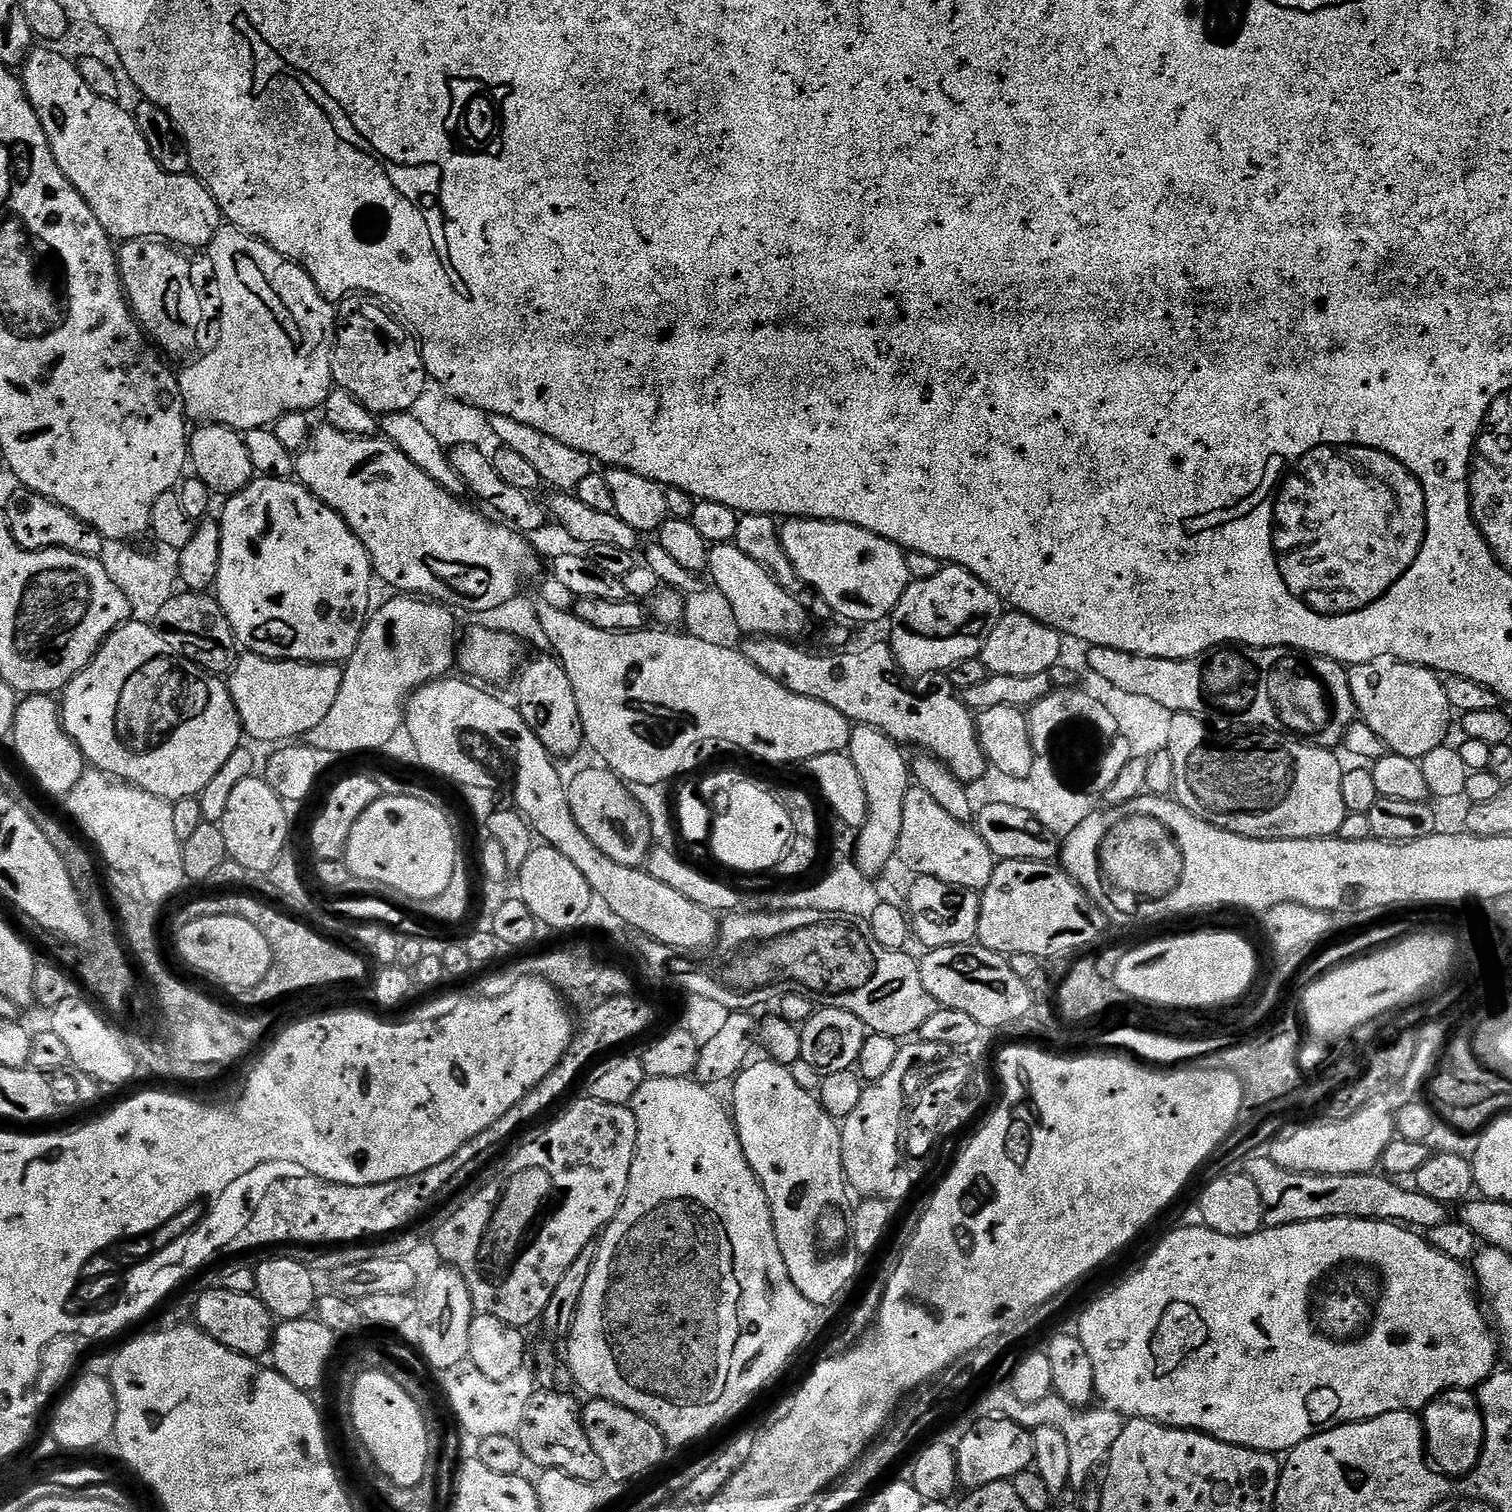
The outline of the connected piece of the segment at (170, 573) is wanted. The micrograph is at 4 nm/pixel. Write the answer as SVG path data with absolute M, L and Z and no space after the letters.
M105 540L99 560L131 604L133 617L141 623L151 623L175 595L179 583L179 549L159 545L152 554L144 554L122 540Z

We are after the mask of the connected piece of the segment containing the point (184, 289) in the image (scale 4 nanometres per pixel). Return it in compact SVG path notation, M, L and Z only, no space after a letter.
M158 239L125 241L118 250L117 264L124 284L125 295L142 329L151 341L169 357L190 353L198 342L198 330L204 320L204 308L200 294L192 278L187 256L181 249Z

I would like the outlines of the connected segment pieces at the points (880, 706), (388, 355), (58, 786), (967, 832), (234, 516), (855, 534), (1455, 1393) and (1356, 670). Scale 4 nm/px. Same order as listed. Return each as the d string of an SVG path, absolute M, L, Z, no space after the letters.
M756 634L745 640L748 641L742 645L744 657L786 690L834 706L853 725L869 724L900 746L921 744L925 753L940 759L965 785L982 778L986 761L976 736L974 713L966 707L947 675L909 678L901 674L894 670L892 649L887 643L872 644L857 652L840 650L837 656L819 656L779 636Z
M345 298L339 301L332 378L335 387L345 388L350 394L354 394L354 398L358 398L358 402L362 402L362 406L374 413L410 412L430 377L424 368L417 341L409 335L399 319L391 320L383 310L385 311L379 303L369 302L364 298Z
M48 694L25 695L16 705L10 741L21 762L28 767L29 774L40 783L41 790L64 798L74 786L78 786L78 778L82 778L86 771L86 761L80 747L66 734L57 701L52 700L55 699Z
M915 786L910 787L903 803L898 860L916 876L938 878L959 888L973 890L984 889L997 866L986 842L971 823L946 814L926 790Z
M269 476L253 478L241 492L235 492L233 496L223 501L224 513L218 516L220 533L222 534L222 558L218 562L218 578L214 585L214 595L222 606L230 626L234 630L237 641L244 644L253 656L265 656L271 660L302 660L309 664L335 664L347 662L354 654L354 650L360 641L360 635L364 633L364 626L368 622L372 604L372 560L368 556L366 546L350 530L350 526L337 512L330 510L308 488L295 479L279 480Z
M788 518L780 524L780 537L782 546L801 580L809 589L813 588L814 591L820 592L816 593L819 599L825 600L837 617L845 616L840 617L845 621L857 620L860 624L872 624L875 620L887 621L909 586L908 558L905 549L878 534L870 534L870 530L862 530L853 524L833 520Z
M1449 1389L1427 1405L1422 1412L1425 1449L1433 1465L1453 1478L1466 1476L1476 1468L1484 1447L1484 1416L1479 1399L1469 1389Z
M1383 656L1348 668L1350 694L1354 694L1356 715L1378 738L1388 752L1402 758L1421 760L1430 750L1441 747L1448 736L1454 709L1450 706L1443 679L1430 668L1407 664Z

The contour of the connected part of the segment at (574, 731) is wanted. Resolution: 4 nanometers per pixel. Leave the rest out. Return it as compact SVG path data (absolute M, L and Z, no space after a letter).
M536 654L536 657L523 665L519 673L520 685L516 688L516 700L522 718L530 730L546 746L553 758L572 756L586 741L582 730L582 714L578 714L578 698L574 698L574 686L570 686L570 678L560 661L552 654Z

